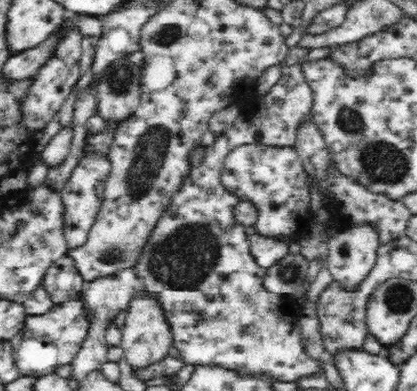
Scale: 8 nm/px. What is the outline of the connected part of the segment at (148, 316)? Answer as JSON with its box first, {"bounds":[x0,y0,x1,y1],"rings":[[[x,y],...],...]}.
{"bounds":[121,289,173,372],"rings":[[[143,289],[137,293],[131,301],[130,309],[126,313],[126,320],[121,330],[121,349],[127,365],[131,365],[134,372],[141,371],[154,363],[159,363],[169,356],[169,349],[173,345],[173,334],[163,320],[163,312],[155,304],[153,298],[149,298]]]}

